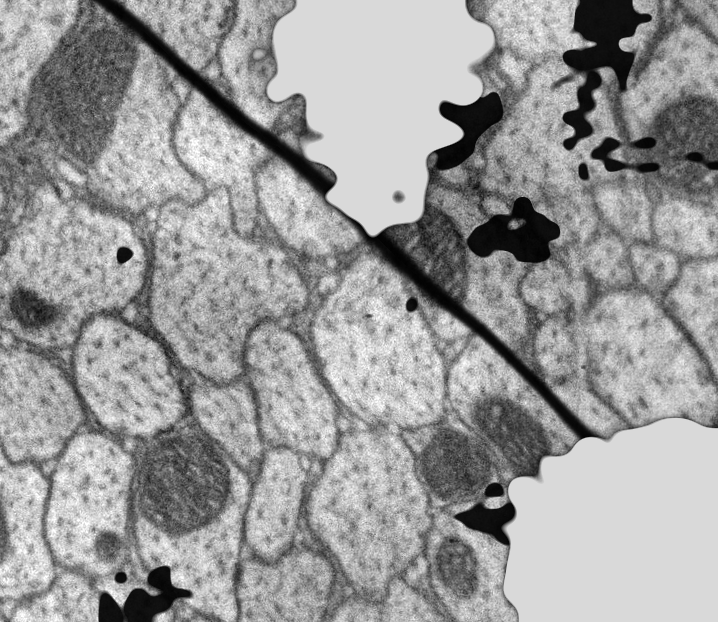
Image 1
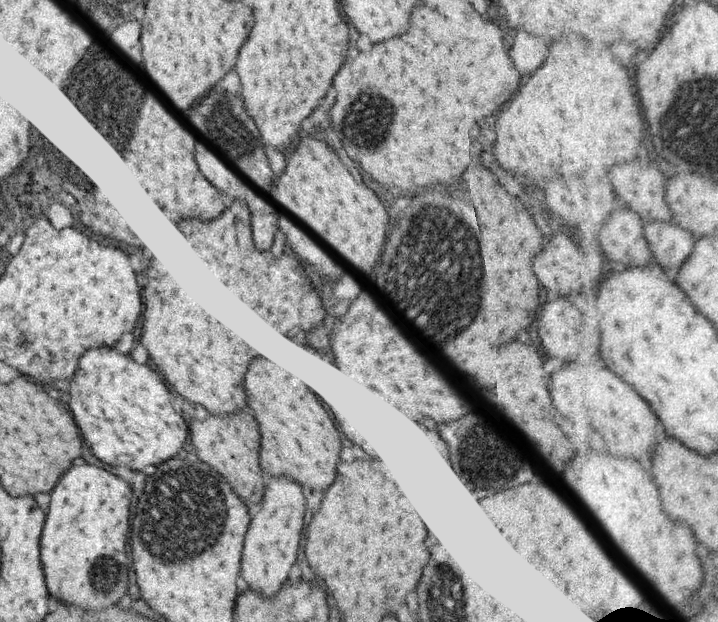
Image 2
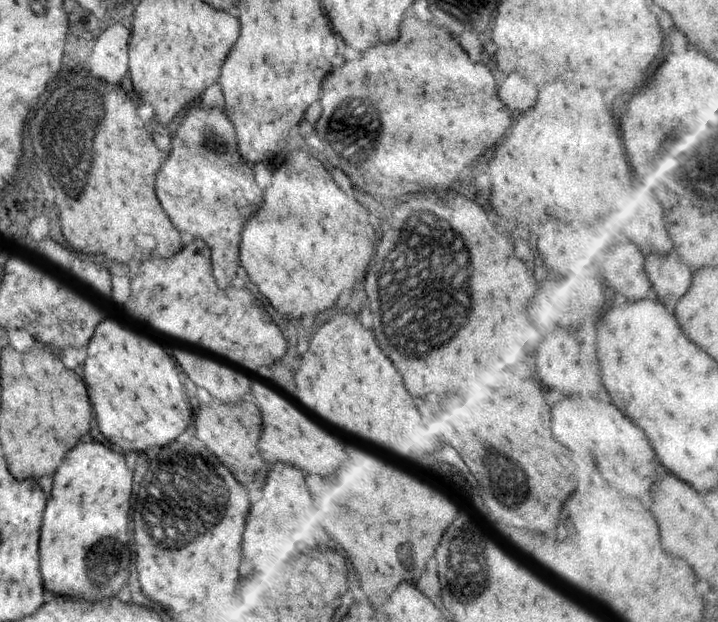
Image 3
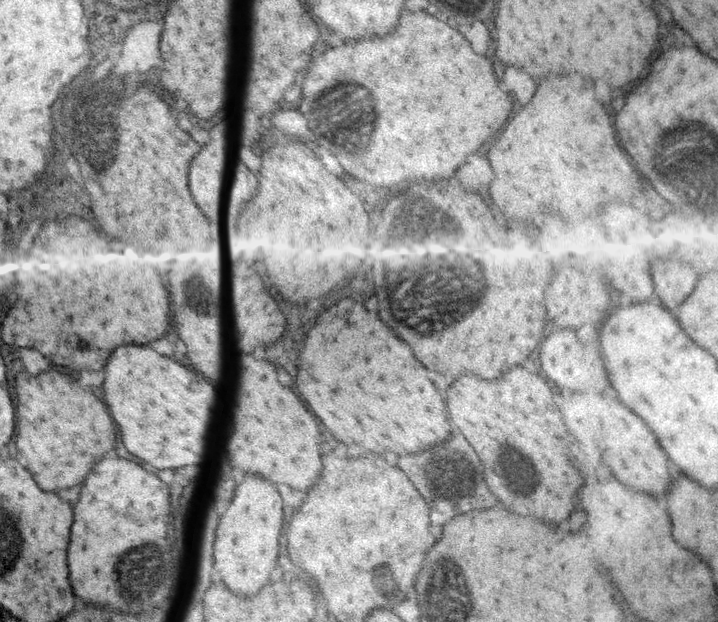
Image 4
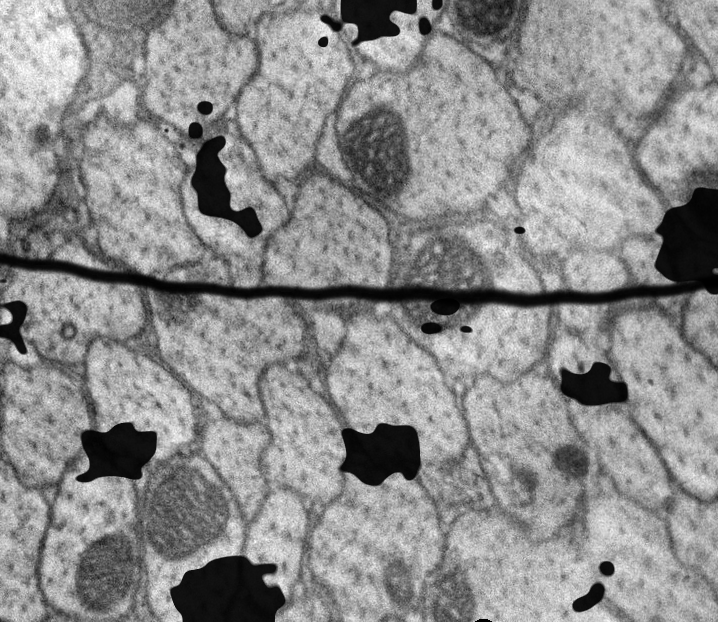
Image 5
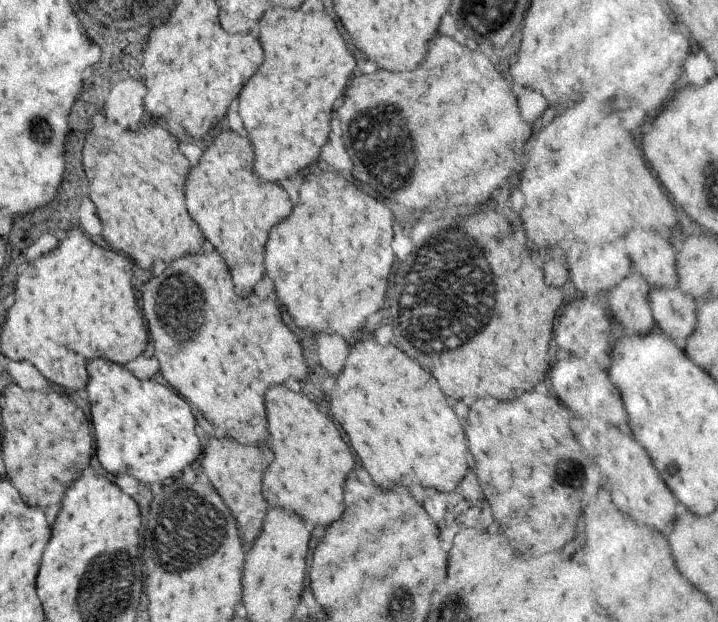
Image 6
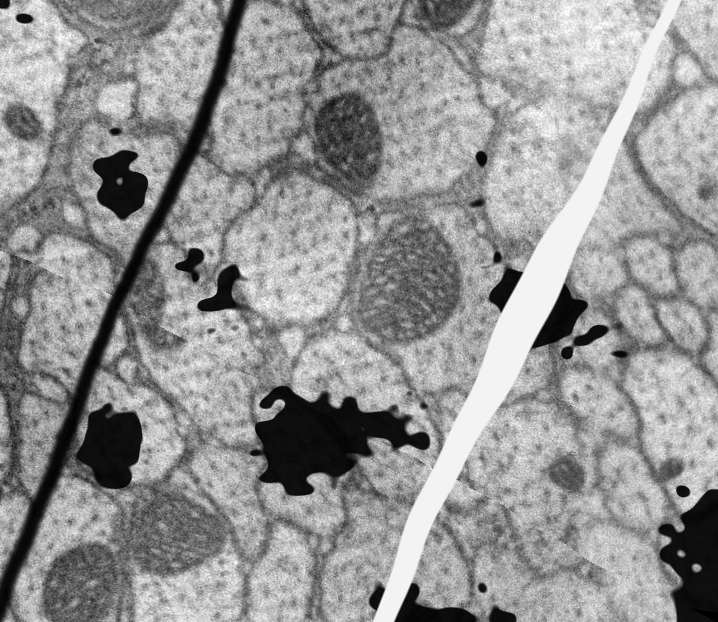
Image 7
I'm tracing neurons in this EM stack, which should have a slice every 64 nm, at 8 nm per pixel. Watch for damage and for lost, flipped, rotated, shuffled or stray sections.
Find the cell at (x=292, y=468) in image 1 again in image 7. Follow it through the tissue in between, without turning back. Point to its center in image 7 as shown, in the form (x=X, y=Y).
(x=279, y=588)

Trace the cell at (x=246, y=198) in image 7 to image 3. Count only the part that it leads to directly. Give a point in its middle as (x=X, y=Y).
(x=204, y=186)

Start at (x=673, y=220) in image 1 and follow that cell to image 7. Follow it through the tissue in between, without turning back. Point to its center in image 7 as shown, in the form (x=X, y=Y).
(x=709, y=277)

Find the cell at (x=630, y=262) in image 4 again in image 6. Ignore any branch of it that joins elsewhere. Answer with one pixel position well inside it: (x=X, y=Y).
(x=632, y=302)

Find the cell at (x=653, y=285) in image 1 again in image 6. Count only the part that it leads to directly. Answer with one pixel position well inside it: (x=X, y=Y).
(x=676, y=313)

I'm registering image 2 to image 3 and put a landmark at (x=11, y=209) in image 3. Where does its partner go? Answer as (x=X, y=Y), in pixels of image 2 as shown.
(x=30, y=201)

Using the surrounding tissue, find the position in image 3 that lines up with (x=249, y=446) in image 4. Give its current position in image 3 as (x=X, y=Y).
(x=282, y=445)

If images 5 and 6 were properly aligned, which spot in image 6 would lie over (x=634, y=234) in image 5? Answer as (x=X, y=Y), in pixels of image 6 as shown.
(x=634, y=217)

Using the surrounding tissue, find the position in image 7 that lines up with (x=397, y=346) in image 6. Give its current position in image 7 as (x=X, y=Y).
(x=357, y=328)

